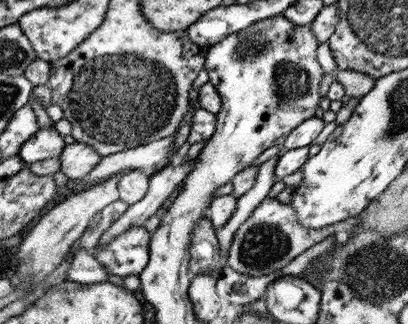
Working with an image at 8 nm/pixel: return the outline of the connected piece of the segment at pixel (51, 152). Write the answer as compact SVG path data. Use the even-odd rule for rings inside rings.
M54 126L40 128L32 138L25 142L16 155L29 165L48 158L59 158L62 149L67 146L64 139Z

